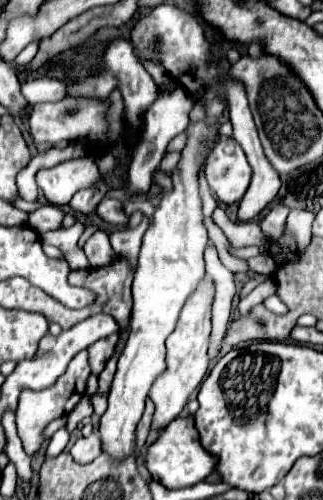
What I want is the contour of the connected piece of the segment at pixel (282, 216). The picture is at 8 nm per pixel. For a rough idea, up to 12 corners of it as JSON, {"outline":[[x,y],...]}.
{"outline":[[275,206],[263,220],[261,230],[277,240],[289,214],[287,206]]}

